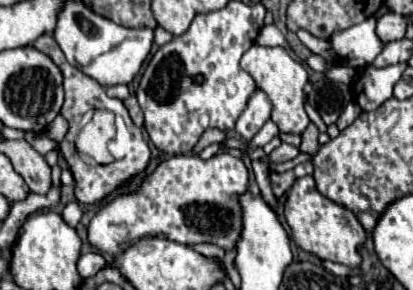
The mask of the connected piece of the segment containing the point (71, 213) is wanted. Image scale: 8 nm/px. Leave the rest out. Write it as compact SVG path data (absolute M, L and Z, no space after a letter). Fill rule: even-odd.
M68 203L64 207L64 211L62 211L62 217L64 217L66 223L70 223L72 227L76 227L80 223L80 219L82 219L82 211L80 211L78 203Z

